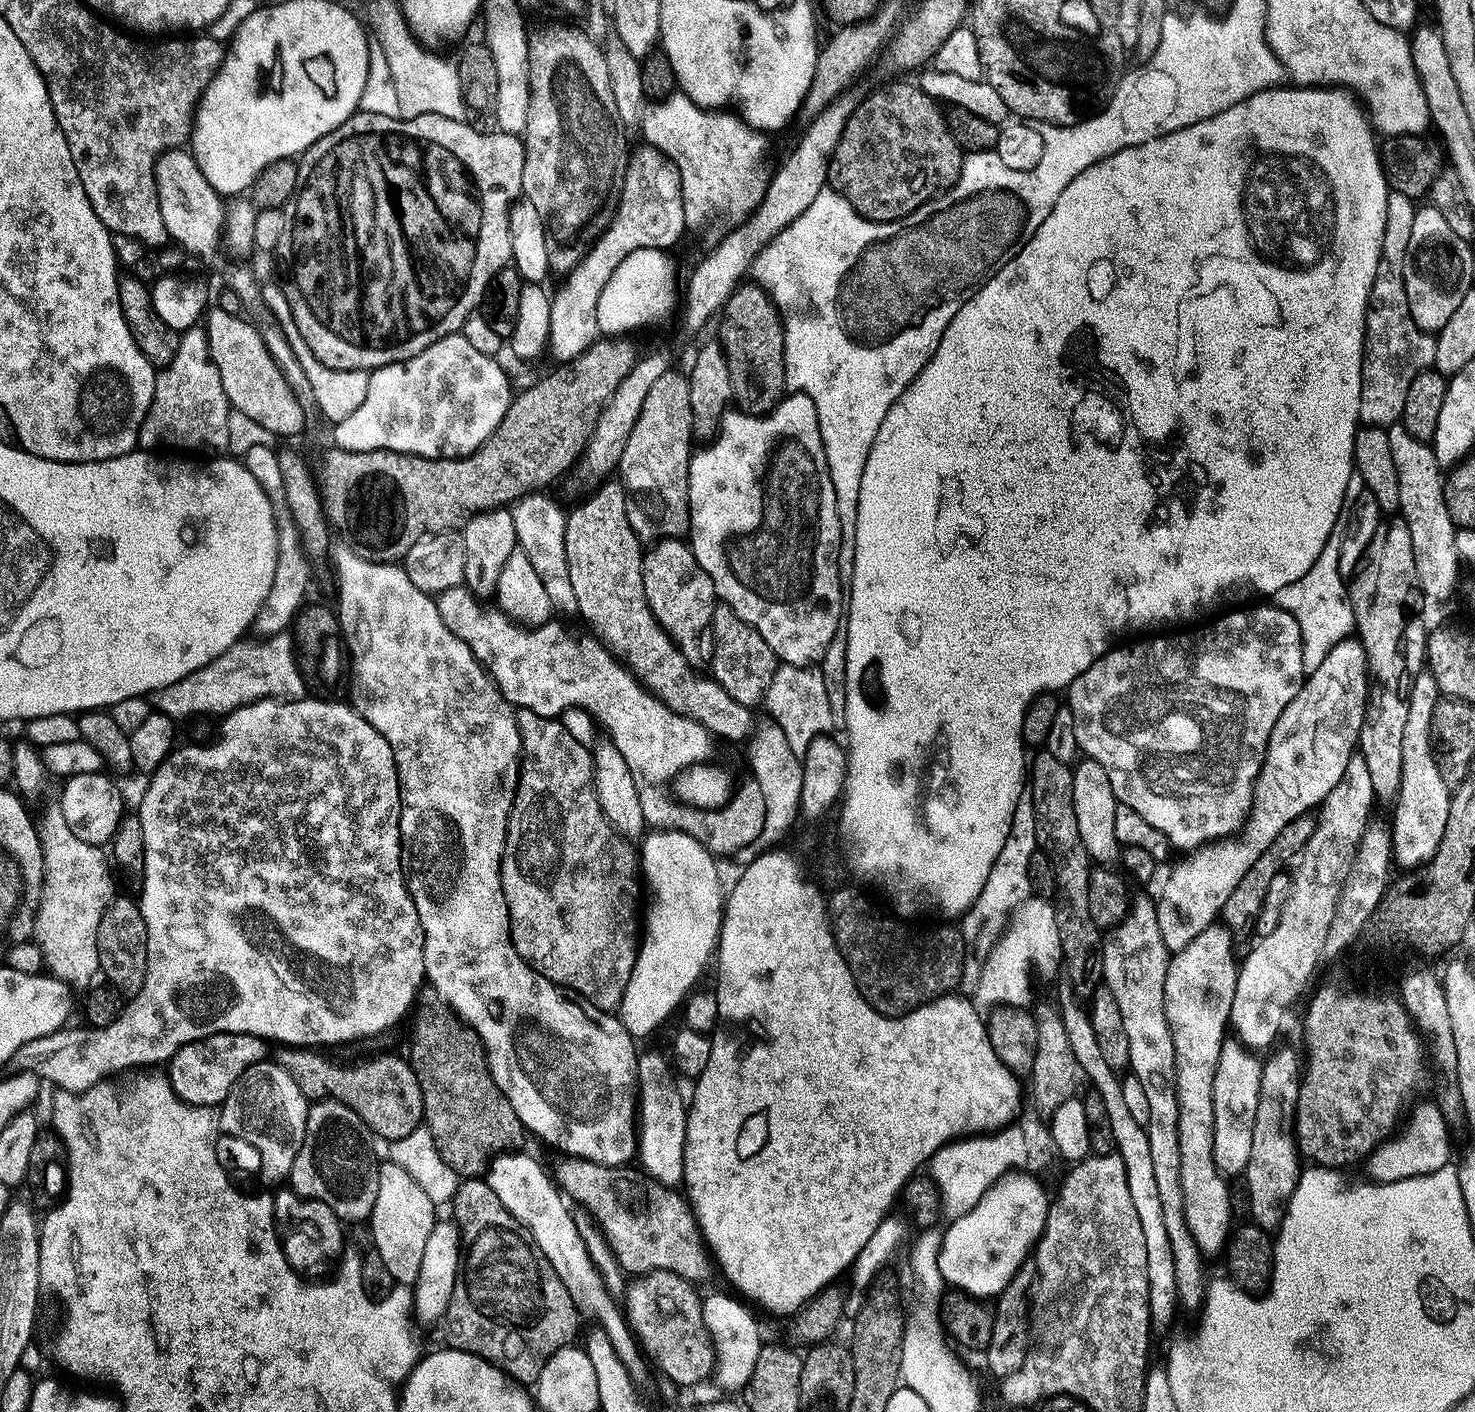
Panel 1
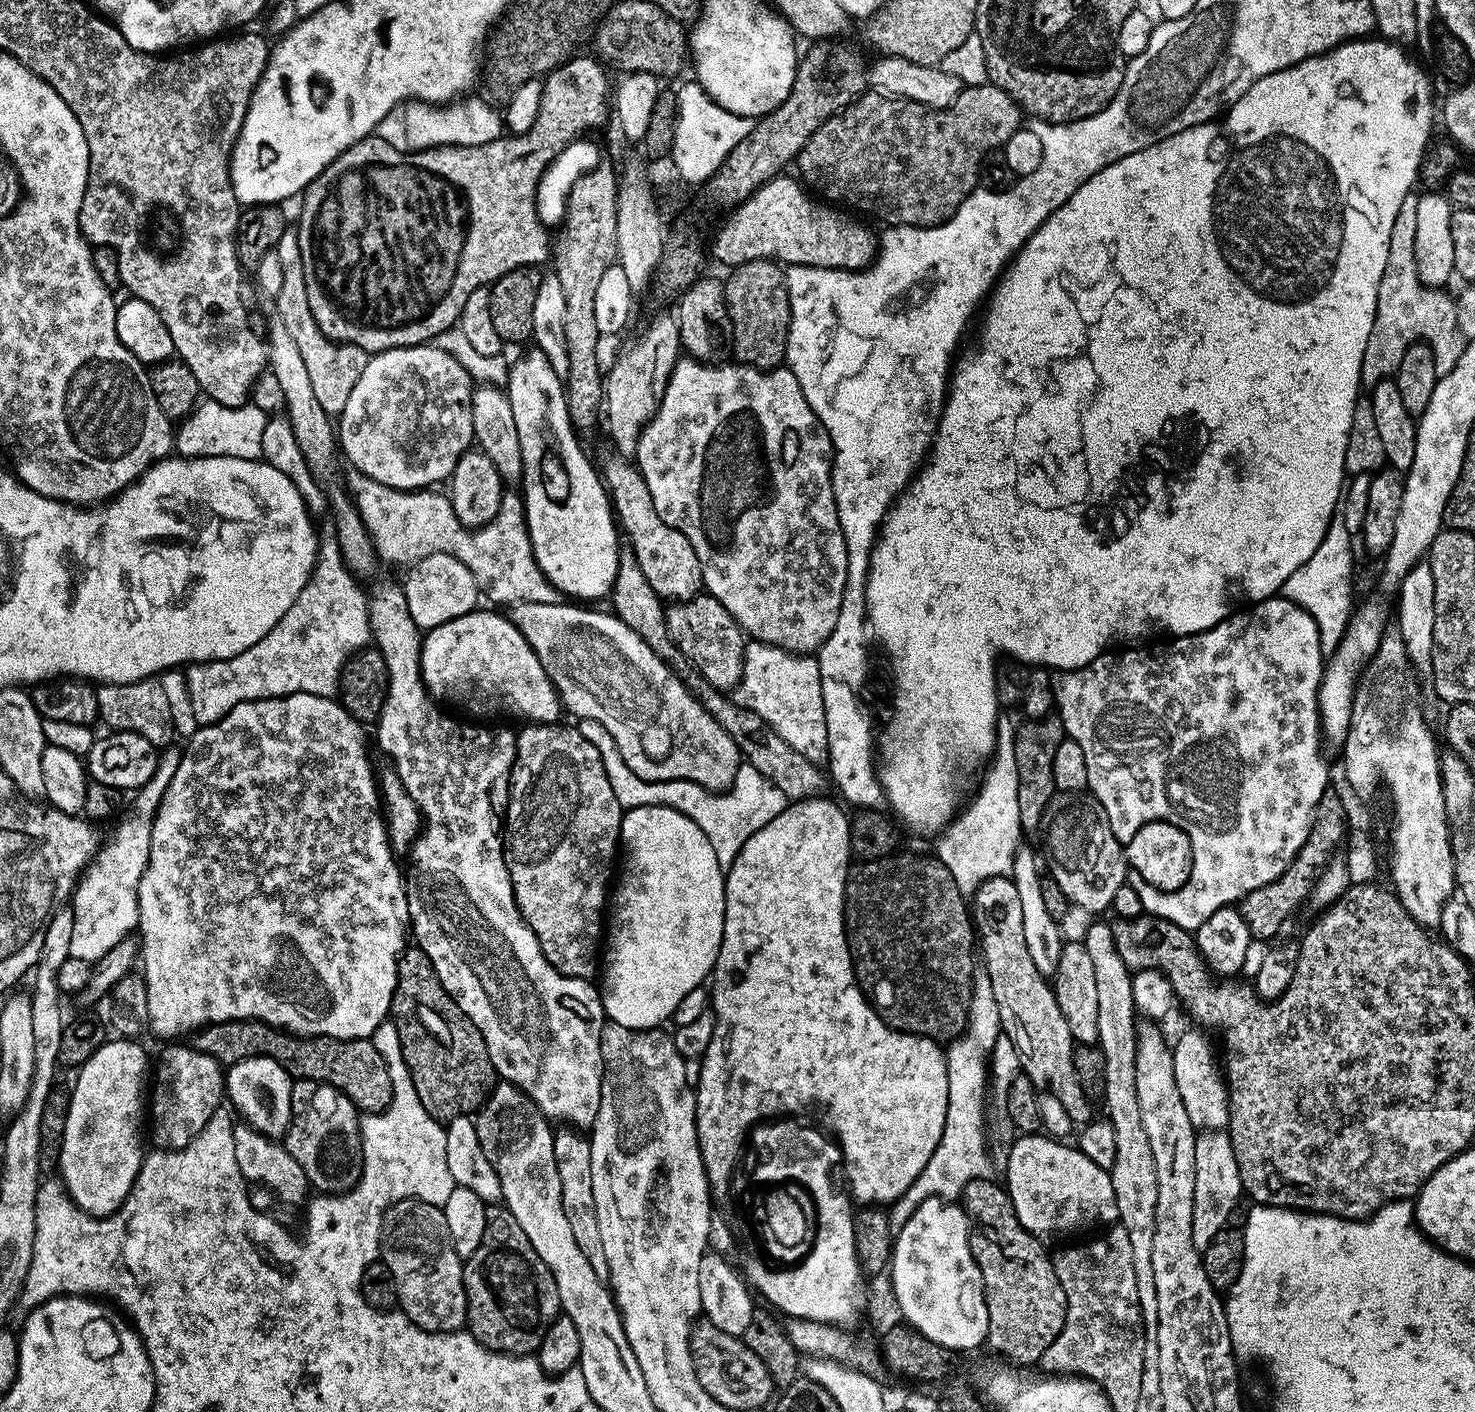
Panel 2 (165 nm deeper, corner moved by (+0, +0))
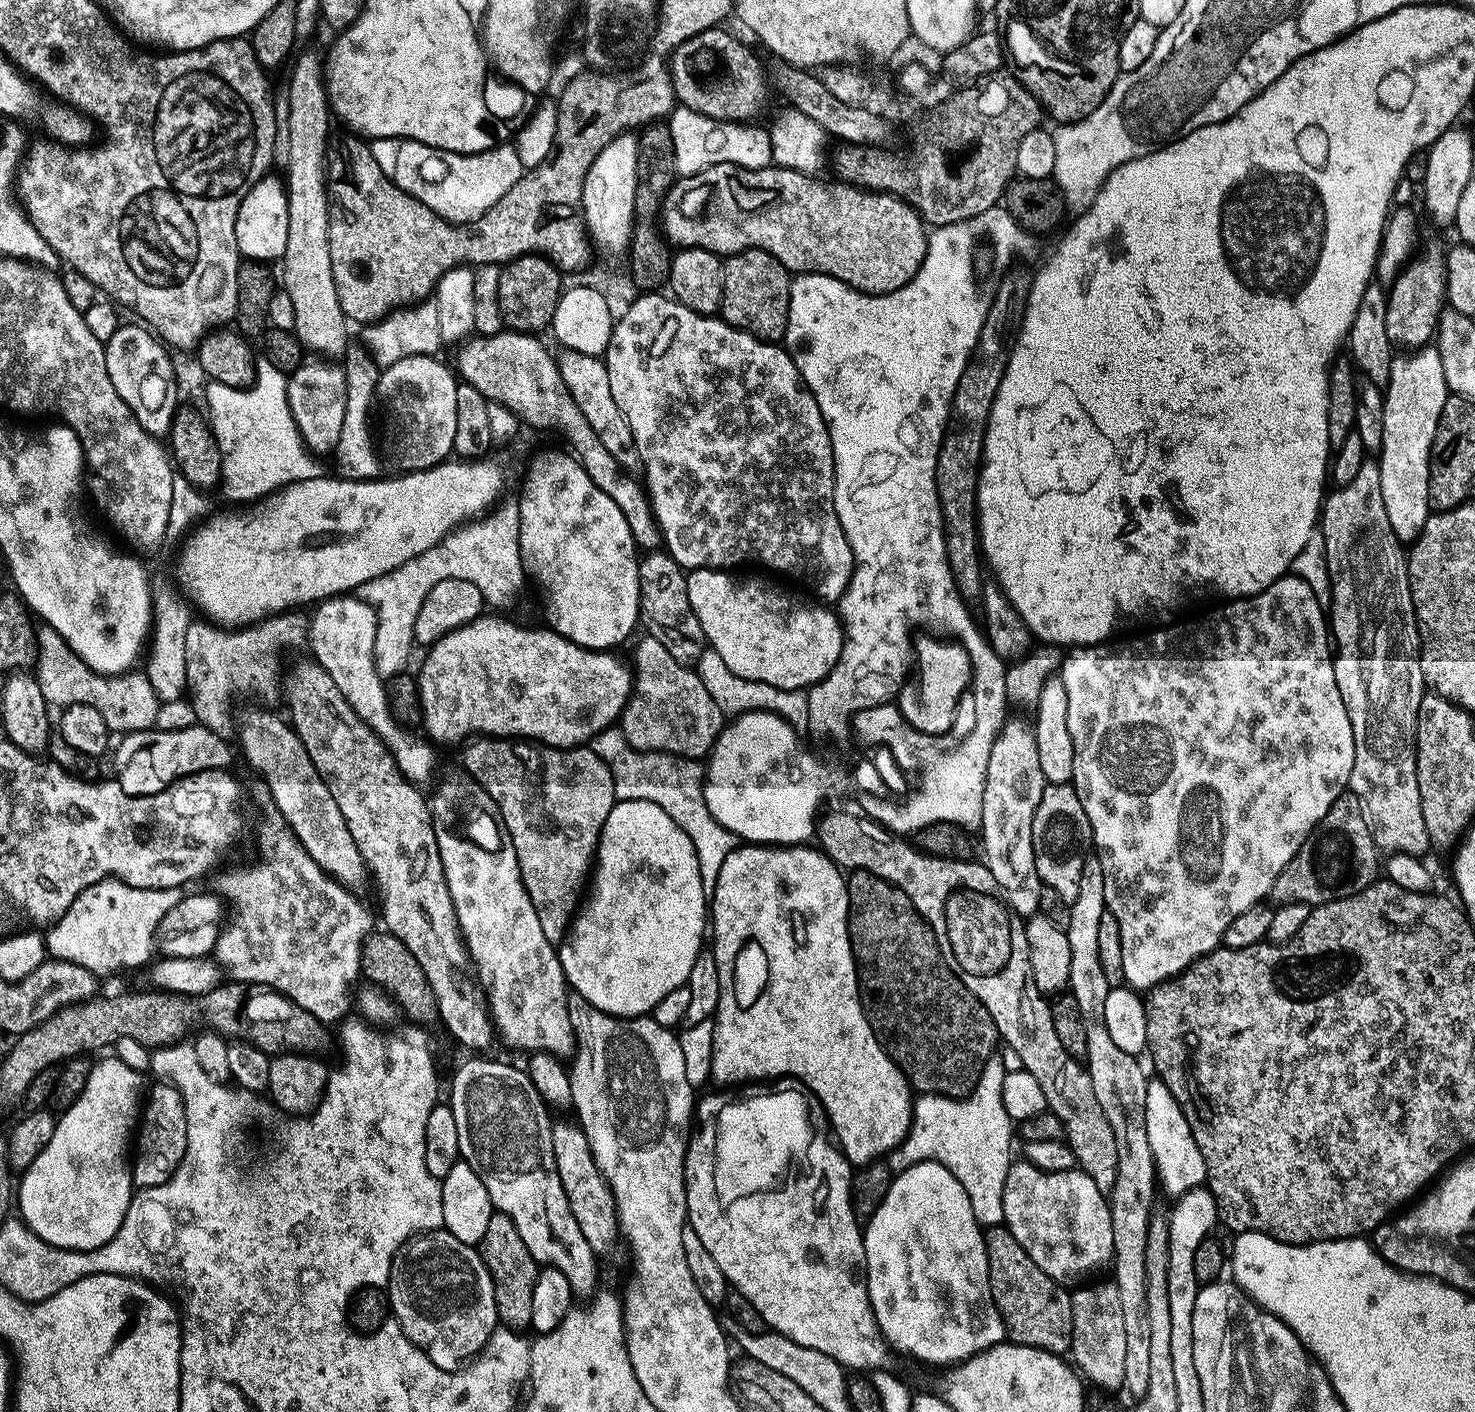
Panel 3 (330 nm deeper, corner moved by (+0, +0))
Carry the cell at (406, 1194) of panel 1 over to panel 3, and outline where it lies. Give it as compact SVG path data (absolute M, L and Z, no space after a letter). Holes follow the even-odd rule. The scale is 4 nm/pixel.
M447 1230L425 1232L405 1244L392 1265L392 1281L386 1289L394 1319L402 1326L406 1338L430 1357L439 1369L457 1373L486 1349L496 1333L500 1319L496 1302L496 1282L481 1251L464 1245Z

